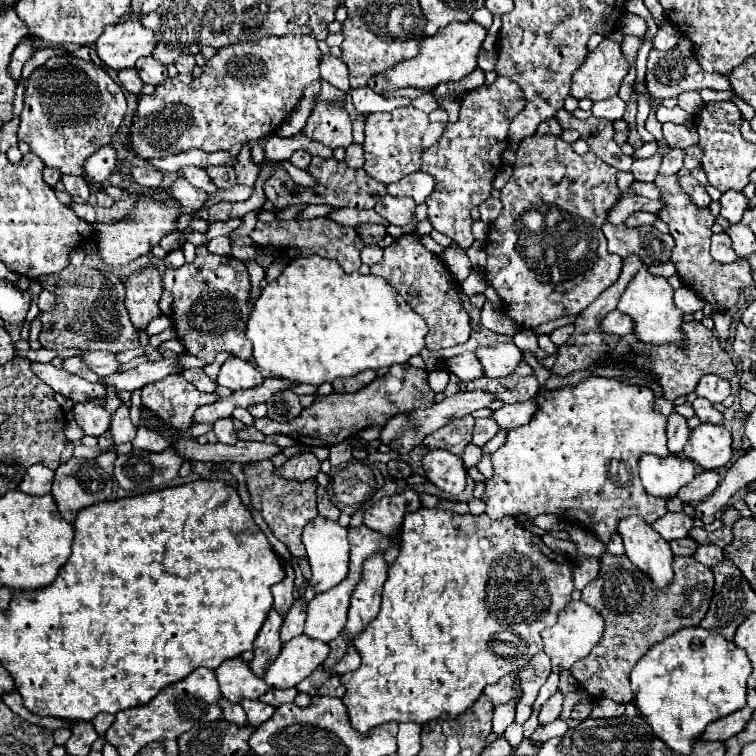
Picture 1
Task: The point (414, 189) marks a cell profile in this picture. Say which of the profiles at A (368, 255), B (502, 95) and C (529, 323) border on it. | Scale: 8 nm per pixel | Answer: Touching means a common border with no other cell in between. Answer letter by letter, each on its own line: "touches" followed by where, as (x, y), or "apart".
A: apart
B: touches (434, 182)
C: apart

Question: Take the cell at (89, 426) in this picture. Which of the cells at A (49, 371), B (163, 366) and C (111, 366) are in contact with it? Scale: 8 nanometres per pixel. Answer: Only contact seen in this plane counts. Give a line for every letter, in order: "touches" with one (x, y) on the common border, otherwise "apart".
A: touches (90, 402)
B: apart
C: apart

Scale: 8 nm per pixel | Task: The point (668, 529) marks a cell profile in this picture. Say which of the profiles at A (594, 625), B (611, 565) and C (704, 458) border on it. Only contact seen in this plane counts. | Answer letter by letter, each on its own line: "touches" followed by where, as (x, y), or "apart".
A: apart
B: apart
C: apart

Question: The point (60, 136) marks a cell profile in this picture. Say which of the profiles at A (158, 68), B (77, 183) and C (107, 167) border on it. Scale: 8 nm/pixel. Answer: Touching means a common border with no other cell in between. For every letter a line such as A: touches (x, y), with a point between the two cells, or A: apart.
A: apart
B: touches (74, 175)
C: touches (92, 155)

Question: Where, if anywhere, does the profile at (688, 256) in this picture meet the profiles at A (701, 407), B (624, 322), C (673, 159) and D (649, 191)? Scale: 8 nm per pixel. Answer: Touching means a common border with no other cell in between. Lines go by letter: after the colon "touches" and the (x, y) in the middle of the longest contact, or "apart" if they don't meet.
A: apart
B: apart
C: touches (667, 175)
D: touches (659, 189)

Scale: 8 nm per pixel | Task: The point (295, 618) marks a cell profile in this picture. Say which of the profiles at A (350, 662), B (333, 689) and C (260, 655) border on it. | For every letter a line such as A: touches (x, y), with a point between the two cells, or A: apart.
A: apart
B: apart
C: touches (279, 631)

